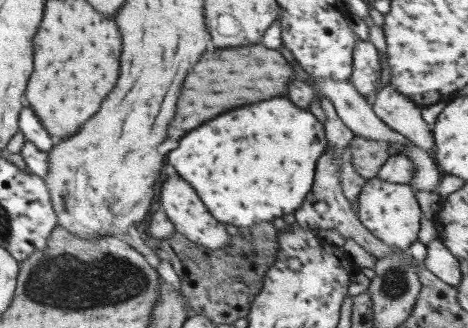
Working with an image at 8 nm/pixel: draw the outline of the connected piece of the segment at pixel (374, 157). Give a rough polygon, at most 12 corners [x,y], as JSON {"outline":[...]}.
{"outline":[[354,136],[356,172],[374,178],[390,156],[389,141]]}

